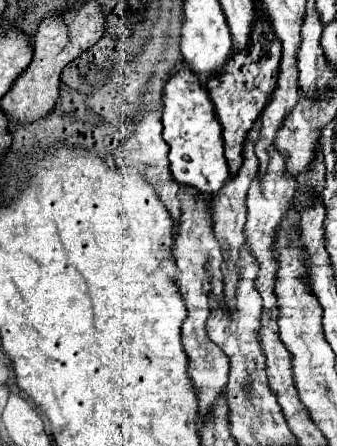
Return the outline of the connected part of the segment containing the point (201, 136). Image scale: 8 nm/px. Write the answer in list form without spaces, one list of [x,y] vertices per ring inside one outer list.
[[[186,67],[174,71],[172,79],[164,87],[164,141],[170,147],[170,171],[178,185],[192,187],[210,201],[226,185],[230,171],[224,157],[222,127],[214,117],[214,107],[210,105],[208,91]]]

